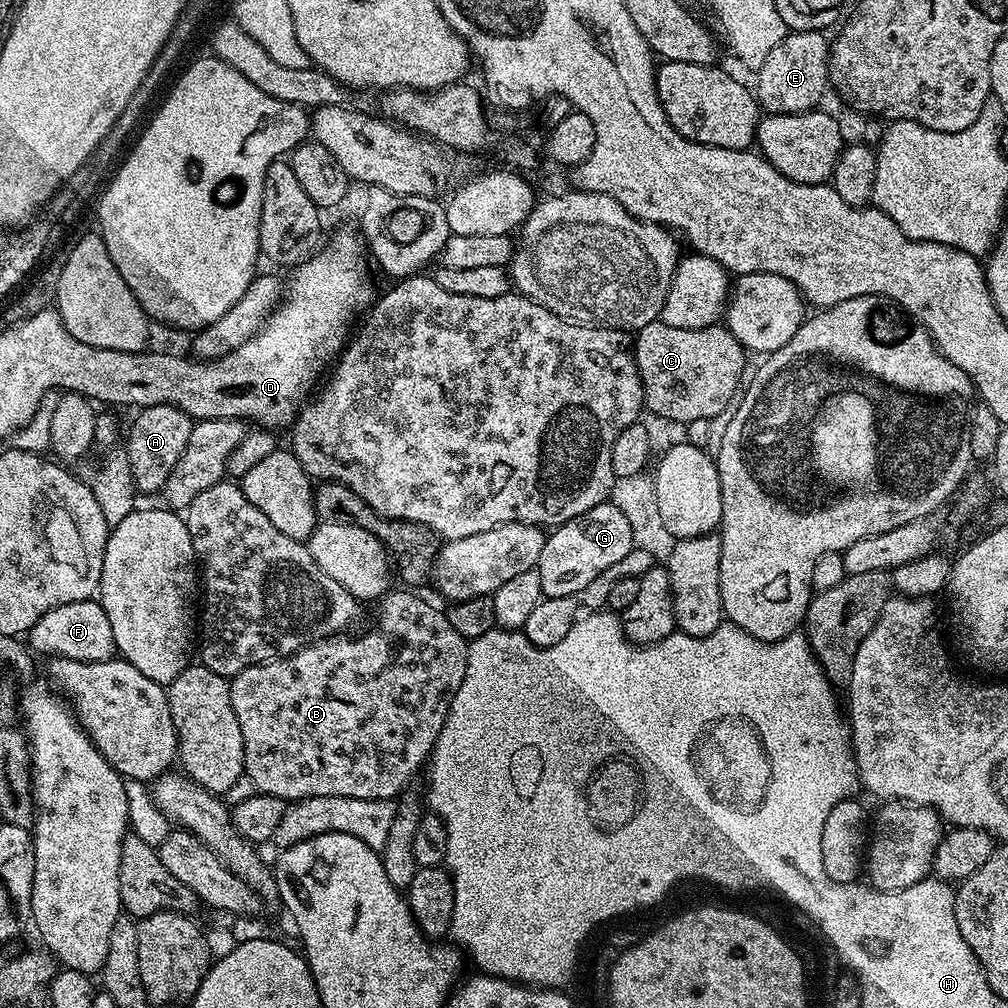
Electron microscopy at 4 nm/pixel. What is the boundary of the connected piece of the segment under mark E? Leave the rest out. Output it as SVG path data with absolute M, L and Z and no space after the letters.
M823 31L794 32L787 36L766 54L766 62L755 73L754 95L756 103L768 114L794 114L811 112L829 91L828 82L828 49L830 40Z

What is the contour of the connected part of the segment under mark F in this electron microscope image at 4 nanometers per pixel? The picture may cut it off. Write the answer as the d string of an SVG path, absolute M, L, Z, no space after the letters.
M96 598L53 608L38 618L26 633L26 640L33 653L45 652L48 658L65 656L78 662L102 662L114 656L110 618L106 618L106 610Z

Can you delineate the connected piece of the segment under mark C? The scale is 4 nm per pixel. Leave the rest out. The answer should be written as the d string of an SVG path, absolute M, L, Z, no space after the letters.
M655 320L642 326L635 333L634 355L644 391L644 408L647 411L657 412L664 420L677 420L680 426L687 426L695 420L712 422L715 421L715 416L723 417L737 399L742 381L745 379L746 350L740 345L738 338L730 334L727 326L720 324L711 324L698 330L678 330L678 326L666 326L666 322Z

